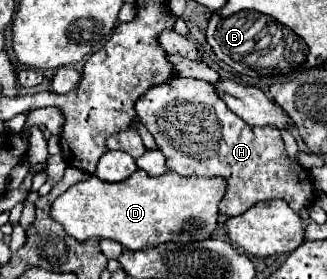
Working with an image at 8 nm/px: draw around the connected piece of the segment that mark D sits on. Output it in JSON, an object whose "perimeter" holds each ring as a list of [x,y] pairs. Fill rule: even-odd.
{"perimeter":[[[137,169],[135,175],[127,177],[123,183],[103,183],[101,179],[87,179],[69,187],[63,195],[59,195],[51,205],[51,217],[59,221],[67,235],[85,241],[89,237],[97,239],[113,239],[127,249],[143,249],[149,245],[161,243],[189,243],[209,239],[217,229],[219,219],[219,203],[225,195],[227,183],[221,177],[179,177],[171,171],[163,175],[149,177],[143,169]]]}

